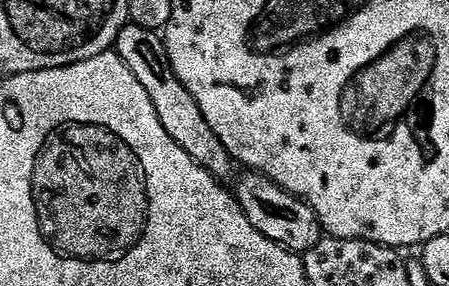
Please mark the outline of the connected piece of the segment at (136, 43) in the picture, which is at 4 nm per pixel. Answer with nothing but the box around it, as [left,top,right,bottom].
[114,23,236,183]

